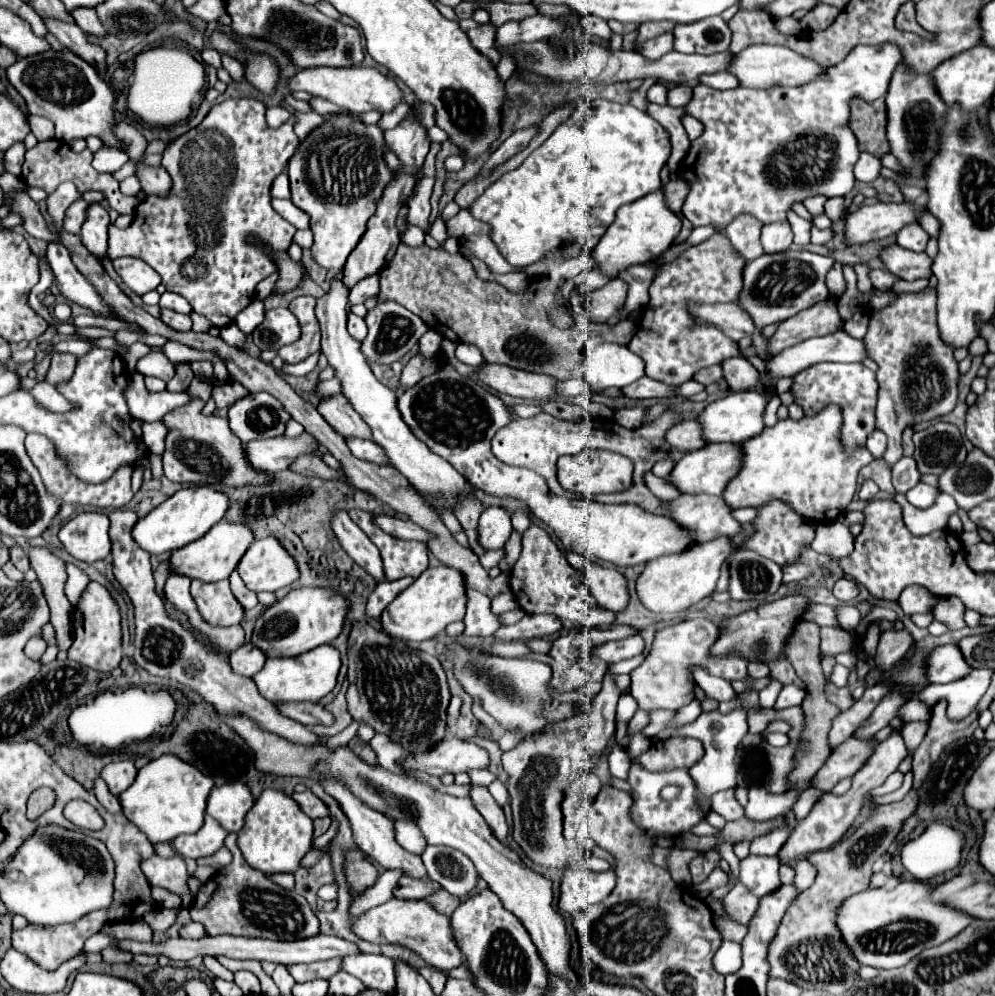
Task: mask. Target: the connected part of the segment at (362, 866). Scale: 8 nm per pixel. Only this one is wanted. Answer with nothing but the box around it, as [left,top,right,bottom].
[346,852,378,890]

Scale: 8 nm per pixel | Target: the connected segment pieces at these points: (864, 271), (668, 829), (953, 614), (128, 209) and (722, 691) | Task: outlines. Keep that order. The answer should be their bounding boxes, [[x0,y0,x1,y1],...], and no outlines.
[[854,264,874,294],[626,730,706,838],[934,596,966,630],[22,140,138,214],[692,668,736,700]]

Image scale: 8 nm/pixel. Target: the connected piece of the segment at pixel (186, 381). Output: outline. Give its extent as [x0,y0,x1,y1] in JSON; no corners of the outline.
[166,364,194,392]

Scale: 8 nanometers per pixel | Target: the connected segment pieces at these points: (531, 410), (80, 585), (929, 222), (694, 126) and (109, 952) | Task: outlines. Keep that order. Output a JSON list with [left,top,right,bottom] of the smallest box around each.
[[508,404,540,418],[66,564,88,604],[920,212,940,238],[682,116,702,140],[100,944,132,964]]

